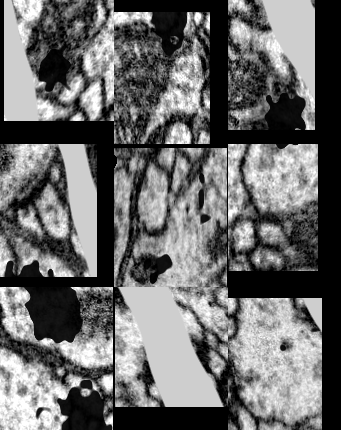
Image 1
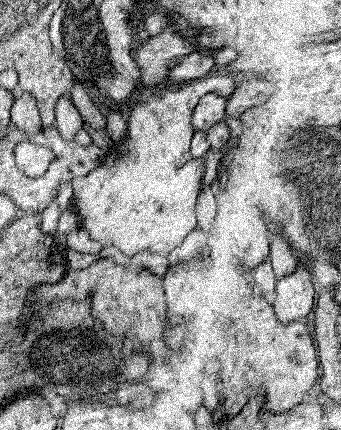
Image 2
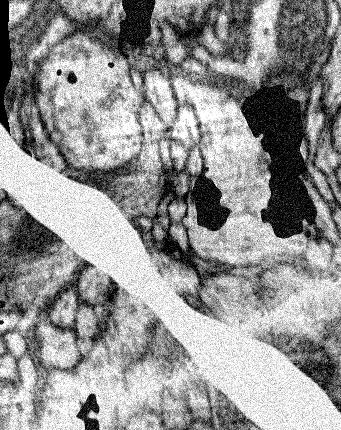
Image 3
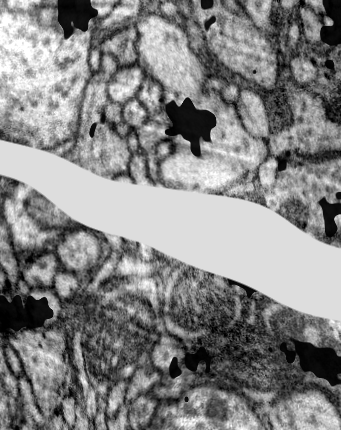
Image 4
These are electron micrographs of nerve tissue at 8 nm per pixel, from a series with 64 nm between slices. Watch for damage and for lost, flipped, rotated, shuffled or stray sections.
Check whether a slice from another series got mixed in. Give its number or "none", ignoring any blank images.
none

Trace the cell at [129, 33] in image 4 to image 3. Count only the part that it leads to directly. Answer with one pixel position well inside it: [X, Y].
[157, 91]

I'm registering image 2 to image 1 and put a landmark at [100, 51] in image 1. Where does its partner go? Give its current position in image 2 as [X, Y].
[58, 77]

